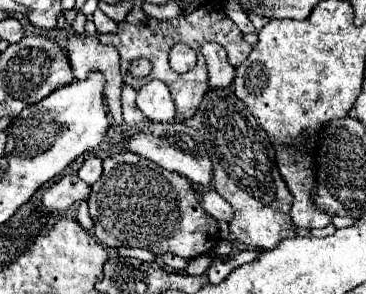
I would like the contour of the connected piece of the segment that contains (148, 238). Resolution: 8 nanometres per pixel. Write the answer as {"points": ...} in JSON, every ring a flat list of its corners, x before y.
{"points":[[132,152,104,158,104,172,92,186,88,206,96,238,110,248,138,246,154,254,174,252,190,260,210,252,220,240,218,220,200,206,200,192,194,184]]}

